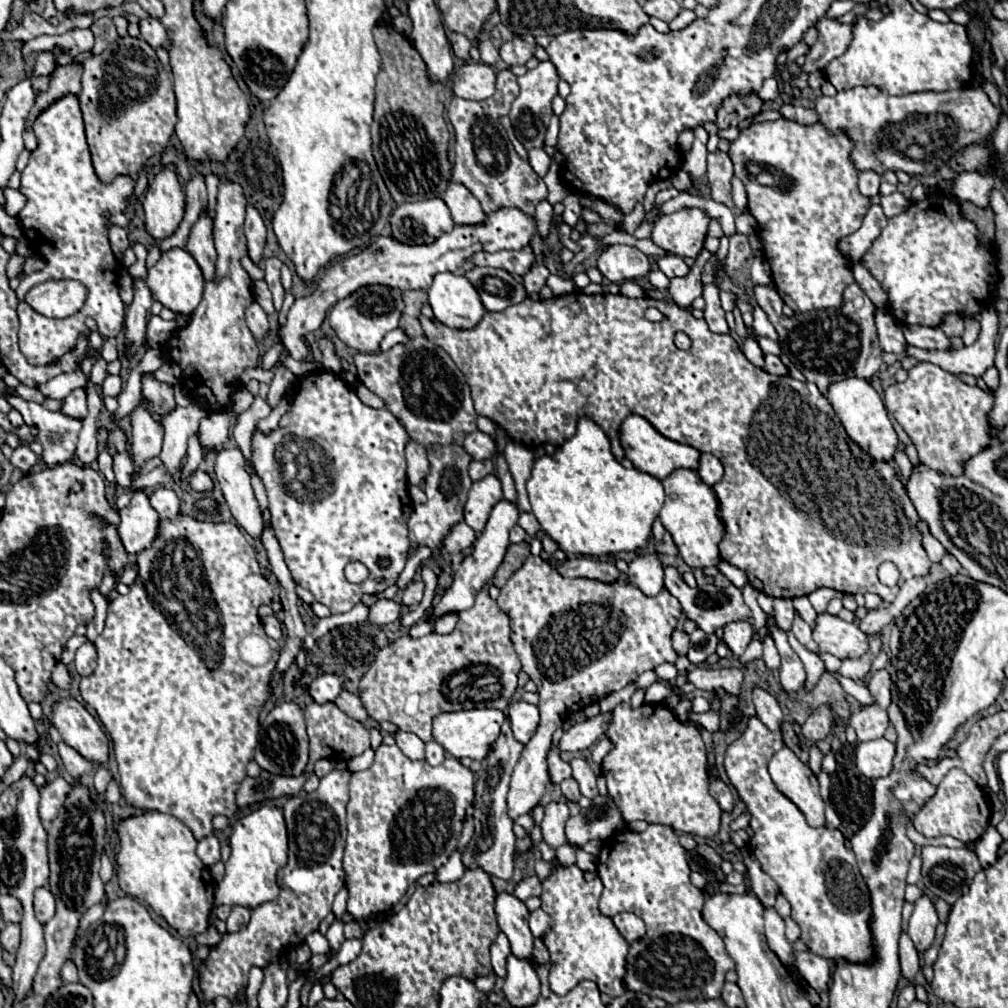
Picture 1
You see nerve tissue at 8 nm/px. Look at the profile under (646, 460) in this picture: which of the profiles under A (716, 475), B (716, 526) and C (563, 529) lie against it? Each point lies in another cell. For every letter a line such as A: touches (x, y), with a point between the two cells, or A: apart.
A: touches (699, 462)
B: touches (678, 469)
C: touches (647, 473)

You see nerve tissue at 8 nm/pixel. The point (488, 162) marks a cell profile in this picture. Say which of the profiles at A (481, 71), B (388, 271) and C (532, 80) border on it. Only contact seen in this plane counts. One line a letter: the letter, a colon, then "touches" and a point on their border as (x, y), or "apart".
A: touches (479, 100)
B: touches (513, 207)
C: touches (515, 96)

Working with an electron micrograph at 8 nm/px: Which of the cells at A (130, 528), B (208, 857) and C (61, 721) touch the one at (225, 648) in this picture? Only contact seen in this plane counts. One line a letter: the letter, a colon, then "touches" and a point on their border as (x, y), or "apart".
A: touches (149, 546)
B: touches (206, 836)
C: touches (94, 714)

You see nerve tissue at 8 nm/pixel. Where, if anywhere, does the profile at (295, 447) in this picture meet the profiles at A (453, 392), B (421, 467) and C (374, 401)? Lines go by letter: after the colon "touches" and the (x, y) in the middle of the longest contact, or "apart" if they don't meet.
A: touches (399, 421)
B: touches (406, 462)
C: touches (365, 403)

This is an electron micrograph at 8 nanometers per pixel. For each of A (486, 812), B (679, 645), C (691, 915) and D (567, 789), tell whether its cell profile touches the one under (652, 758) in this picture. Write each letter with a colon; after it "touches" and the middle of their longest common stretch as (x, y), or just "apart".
A: apart
B: apart
C: touches (665, 825)
D: apart

